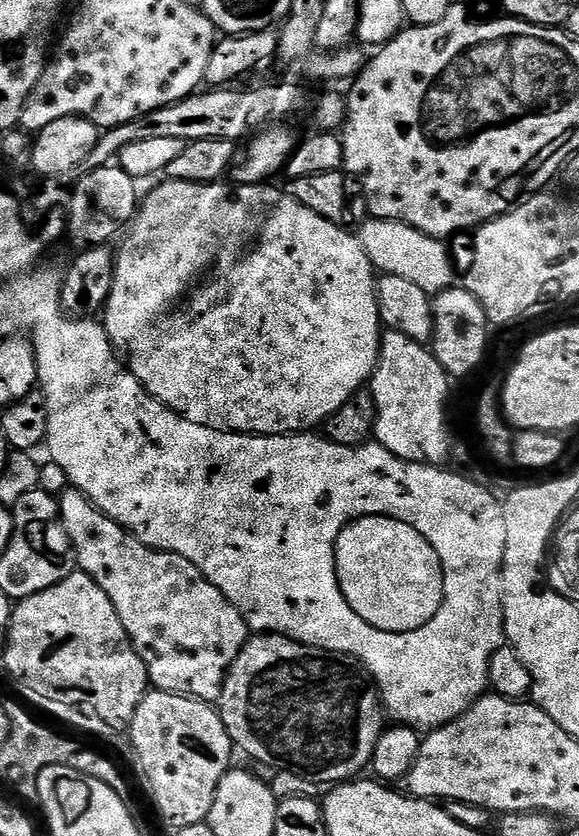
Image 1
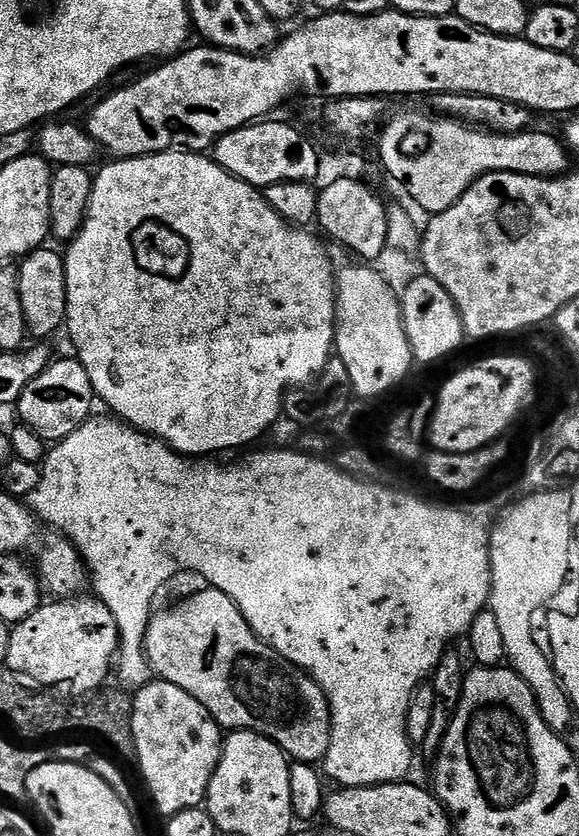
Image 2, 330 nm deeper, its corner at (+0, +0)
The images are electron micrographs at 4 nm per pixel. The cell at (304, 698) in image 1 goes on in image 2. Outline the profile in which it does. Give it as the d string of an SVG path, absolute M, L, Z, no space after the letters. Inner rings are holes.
M207 586L201 587L201 589L201 592L196 592L193 596L186 597L181 604L176 604L173 608L168 608L165 612L158 613L153 620L149 619L147 621L144 629L144 652L148 655L148 664L152 667L153 673L159 679L186 690L186 694L193 696L212 715L213 720L220 725L221 729L256 732L260 736L270 738L280 747L285 756L302 764L315 765L317 762L323 761L324 757L328 755L328 747L332 745L332 711L328 706L328 699L324 691L312 680L312 677L300 671L299 668L293 668L270 645L259 640L254 634L254 630L246 622L246 618L242 618L242 610L238 610L235 602L226 594L222 594L222 590Z

